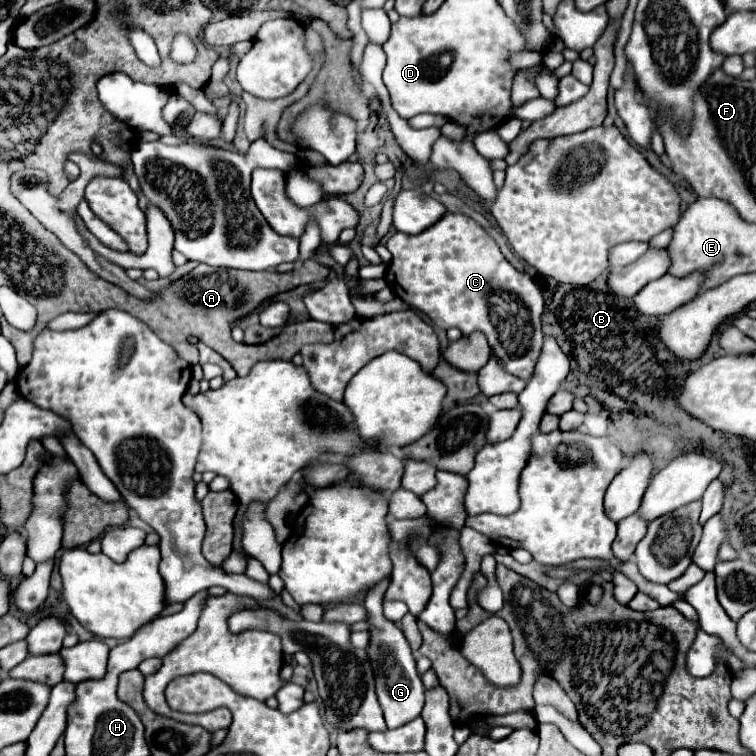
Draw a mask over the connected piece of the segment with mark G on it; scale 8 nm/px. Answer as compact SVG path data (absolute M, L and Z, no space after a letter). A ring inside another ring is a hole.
M390 576L384 578L382 582L378 582L374 586L374 590L368 592L368 598L364 602L370 618L368 622L372 624L370 632L372 632L372 642L368 646L368 656L370 662L374 664L374 674L376 674L376 692L378 692L378 700L380 706L384 710L384 720L388 728L398 728L410 720L414 720L416 716L420 716L422 708L424 708L424 686L420 680L420 674L416 670L416 660L412 656L410 644L404 638L402 630L384 618L382 614L382 598L384 592L390 584Z

